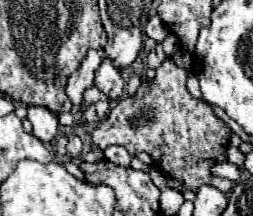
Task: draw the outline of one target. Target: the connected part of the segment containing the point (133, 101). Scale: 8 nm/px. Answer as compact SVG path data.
M170 58L156 70L156 78L140 84L136 96L126 96L116 102L110 114L98 122L92 132L92 142L106 150L112 144L124 146L132 156L138 152L148 152L164 174L180 180L186 190L198 190L202 184L212 184L224 194L234 186L228 178L214 178L210 168L226 160L228 140L232 136L230 128L214 116L212 108L190 96L186 88L188 70L178 68Z

